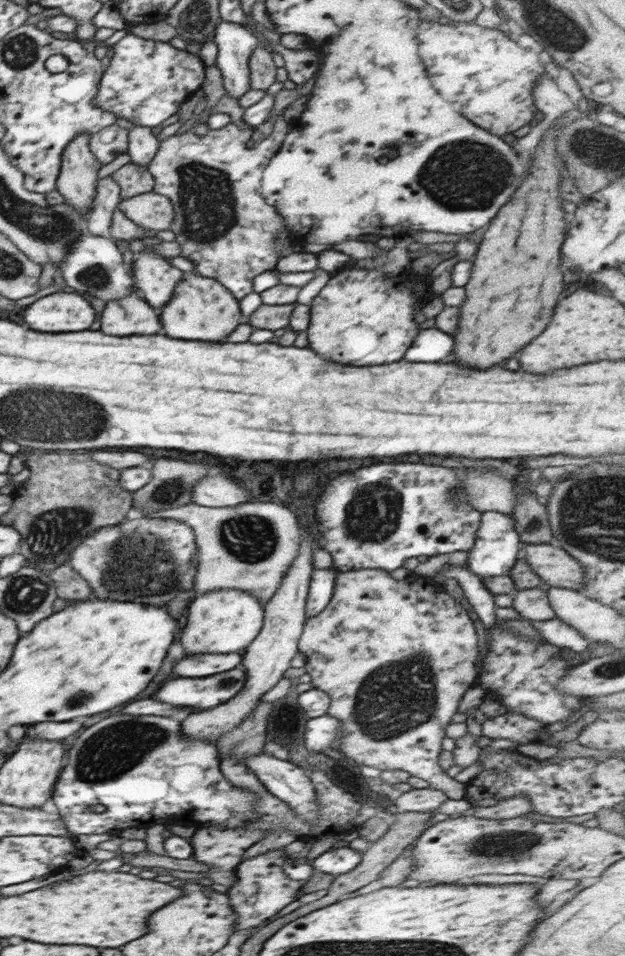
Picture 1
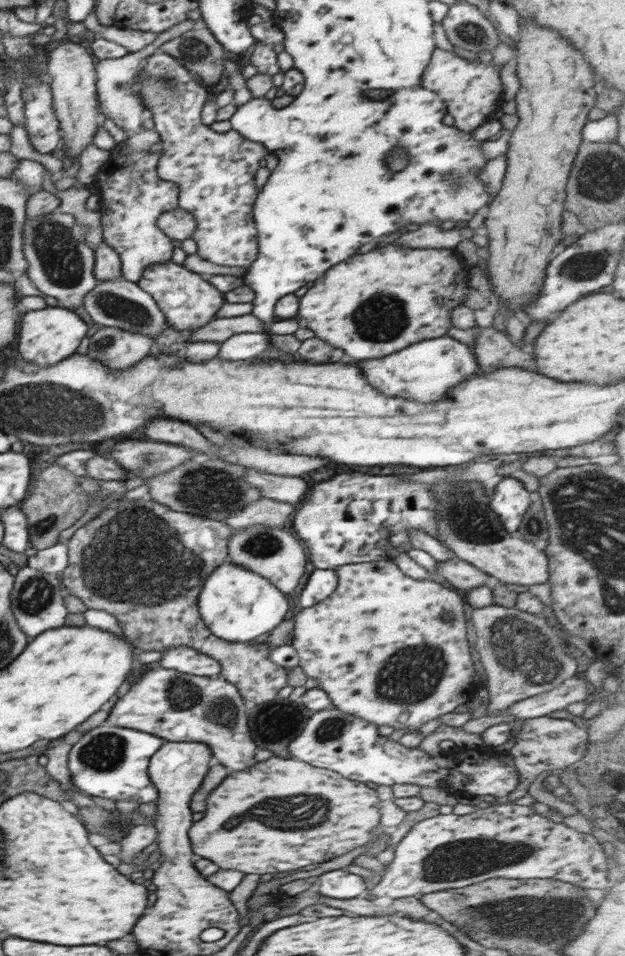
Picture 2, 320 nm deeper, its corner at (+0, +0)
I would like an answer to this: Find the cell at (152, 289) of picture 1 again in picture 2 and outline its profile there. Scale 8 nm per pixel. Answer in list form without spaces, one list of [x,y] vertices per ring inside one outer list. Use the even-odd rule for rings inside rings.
[[[118,146],[114,149],[95,175],[95,180],[88,186],[92,195],[100,196],[100,208],[106,210],[105,215],[100,216],[103,227],[103,240],[107,242],[119,255],[121,260],[122,278],[137,282],[152,265],[166,263],[172,258],[174,244],[172,239],[166,236],[157,225],[158,217],[163,212],[174,210],[179,206],[179,186],[176,183],[162,180],[157,173],[157,161],[160,160],[161,152],[152,153],[150,149],[130,151],[130,148]]]

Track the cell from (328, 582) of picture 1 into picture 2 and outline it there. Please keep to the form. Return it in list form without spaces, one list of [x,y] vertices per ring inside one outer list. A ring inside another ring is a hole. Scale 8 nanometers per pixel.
[[[314,568],[307,578],[306,585],[300,594],[298,604],[302,608],[310,608],[325,598],[328,598],[337,587],[335,570],[320,570]]]

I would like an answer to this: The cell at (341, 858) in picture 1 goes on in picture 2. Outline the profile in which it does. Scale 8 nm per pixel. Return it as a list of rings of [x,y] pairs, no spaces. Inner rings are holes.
[[[345,868],[326,872],[318,876],[317,881],[320,883],[320,894],[344,900],[361,897],[369,886],[362,876],[350,874]]]

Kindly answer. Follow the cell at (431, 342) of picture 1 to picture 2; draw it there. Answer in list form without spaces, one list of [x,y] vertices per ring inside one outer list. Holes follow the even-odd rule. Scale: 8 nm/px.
[[[442,336],[442,338],[418,342],[396,354],[388,354],[388,358],[364,360],[360,362],[360,366],[364,366],[364,374],[368,382],[372,382],[372,386],[380,390],[382,394],[396,396],[396,398],[408,398],[416,402],[436,402],[444,398],[454,386],[468,380],[480,370],[481,366],[478,366],[476,355],[472,354],[473,350],[470,348],[467,344],[458,342],[454,338]]]

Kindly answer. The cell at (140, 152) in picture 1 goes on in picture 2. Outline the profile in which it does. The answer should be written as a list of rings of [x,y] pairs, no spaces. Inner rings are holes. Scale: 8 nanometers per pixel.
[[[188,19],[186,22],[181,22],[180,24],[169,28],[166,32],[160,32],[157,40],[152,44],[148,44],[148,46],[144,47],[144,49],[139,52],[129,53],[121,58],[110,58],[96,61],[95,83],[99,100],[99,109],[102,118],[107,116],[112,122],[114,122],[114,124],[116,124],[116,126],[118,126],[118,128],[122,128],[122,130],[129,133],[128,142],[120,145],[123,149],[125,149],[125,147],[130,148],[130,151],[149,149],[152,144],[156,144],[156,142],[161,140],[161,136],[155,131],[155,129],[143,128],[141,125],[142,117],[144,113],[146,113],[146,108],[140,103],[138,97],[132,91],[132,84],[136,82],[135,77],[139,74],[140,68],[142,68],[142,63],[148,56],[159,52],[161,46],[165,42],[192,30],[196,26],[198,26],[196,22],[192,21],[192,19]]]

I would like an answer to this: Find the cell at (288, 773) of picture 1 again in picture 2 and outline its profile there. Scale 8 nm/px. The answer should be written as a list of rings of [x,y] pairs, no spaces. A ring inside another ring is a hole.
[[[167,668],[148,670],[148,672],[140,674],[140,678],[132,684],[132,688],[122,698],[118,698],[118,702],[110,710],[105,724],[118,728],[144,730],[148,734],[156,734],[158,738],[166,738],[170,742],[202,742],[210,747],[215,762],[223,764],[228,770],[249,769],[256,764],[255,752],[258,750],[256,743],[252,740],[252,730],[250,730],[250,724],[254,722],[254,714],[252,714],[254,707],[247,710],[236,686],[226,680],[220,680],[220,678],[220,676],[216,678],[193,676]]]

